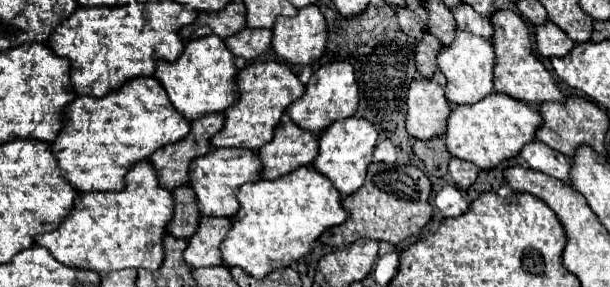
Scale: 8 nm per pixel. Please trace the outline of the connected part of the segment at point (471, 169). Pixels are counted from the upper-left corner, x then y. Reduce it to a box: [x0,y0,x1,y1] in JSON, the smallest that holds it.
[448,158,478,190]

